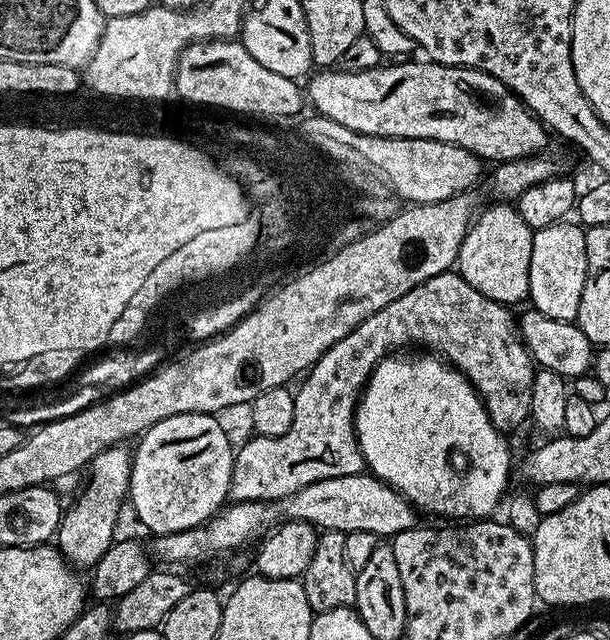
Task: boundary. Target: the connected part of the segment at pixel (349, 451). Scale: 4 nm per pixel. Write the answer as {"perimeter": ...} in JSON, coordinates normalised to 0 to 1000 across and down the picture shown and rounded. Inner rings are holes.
{"perimeter":[[[749,423],[723,425],[685,444],[669,459],[649,466],[649,472],[636,472],[616,491],[597,497],[584,516],[577,516],[557,534],[551,534],[500,583],[497,597],[482,613],[485,647],[479,653],[479,666],[472,678],[459,678],[459,684],[439,684],[421,678],[384,709],[384,733],[377,748],[375,780],[393,781],[464,781],[498,759],[511,759],[511,753],[525,753],[531,747],[564,747],[593,738],[597,720],[587,686],[580,677],[580,644],[587,638],[587,625],[600,595],[613,581],[613,575],[628,559],[648,547],[659,547],[670,531],[685,538],[700,538],[700,545],[716,547],[743,573],[749,575],[769,594],[770,602],[784,613],[790,633],[797,636],[800,653],[816,673],[838,678],[869,650],[872,628],[872,603],[879,567],[867,547],[856,534],[844,508],[836,508],[838,483],[828,475],[815,475],[787,453],[767,447],[767,441],[752,431]]]}

